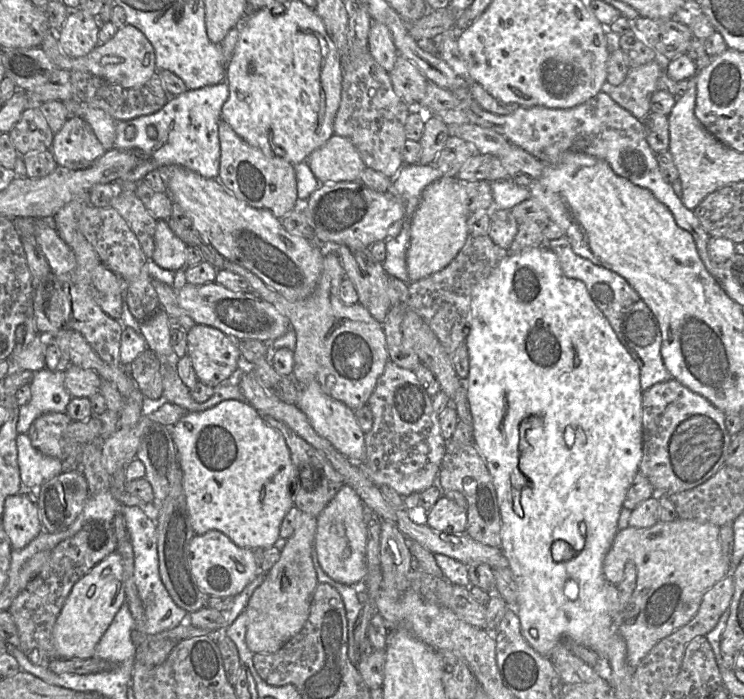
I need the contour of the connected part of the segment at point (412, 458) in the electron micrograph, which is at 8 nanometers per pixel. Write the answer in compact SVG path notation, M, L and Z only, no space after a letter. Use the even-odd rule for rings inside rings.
M388 360L368 399L373 426L365 434L366 455L362 470L378 488L387 485L400 496L420 493L438 483L445 454L445 439L439 417L433 410L432 397L412 370Z

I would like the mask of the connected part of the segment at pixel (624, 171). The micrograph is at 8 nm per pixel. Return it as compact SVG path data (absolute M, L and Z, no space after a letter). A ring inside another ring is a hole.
M458 88L450 92L462 103L469 122L496 131L544 164L556 164L561 155L568 151L582 152L605 160L617 175L651 191L671 211L676 224L693 236L699 256L708 252L710 235L703 229L693 210L684 206L671 184L663 179L656 153L647 142L643 122L618 105L606 91L602 90L571 108L519 106L508 115L484 110L468 88Z

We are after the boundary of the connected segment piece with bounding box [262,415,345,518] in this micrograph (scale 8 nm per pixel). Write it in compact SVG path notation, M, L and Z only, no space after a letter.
M263 415L262 419L283 435L289 448L292 462L292 496L294 505L302 512L318 518L323 509L345 484L343 477L334 469L323 452L298 436L286 424L269 415Z

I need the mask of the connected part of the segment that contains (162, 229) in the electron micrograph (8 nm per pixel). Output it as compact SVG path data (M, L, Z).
M158 220L152 261L163 269L176 272L186 266L187 245L170 229L166 220Z

